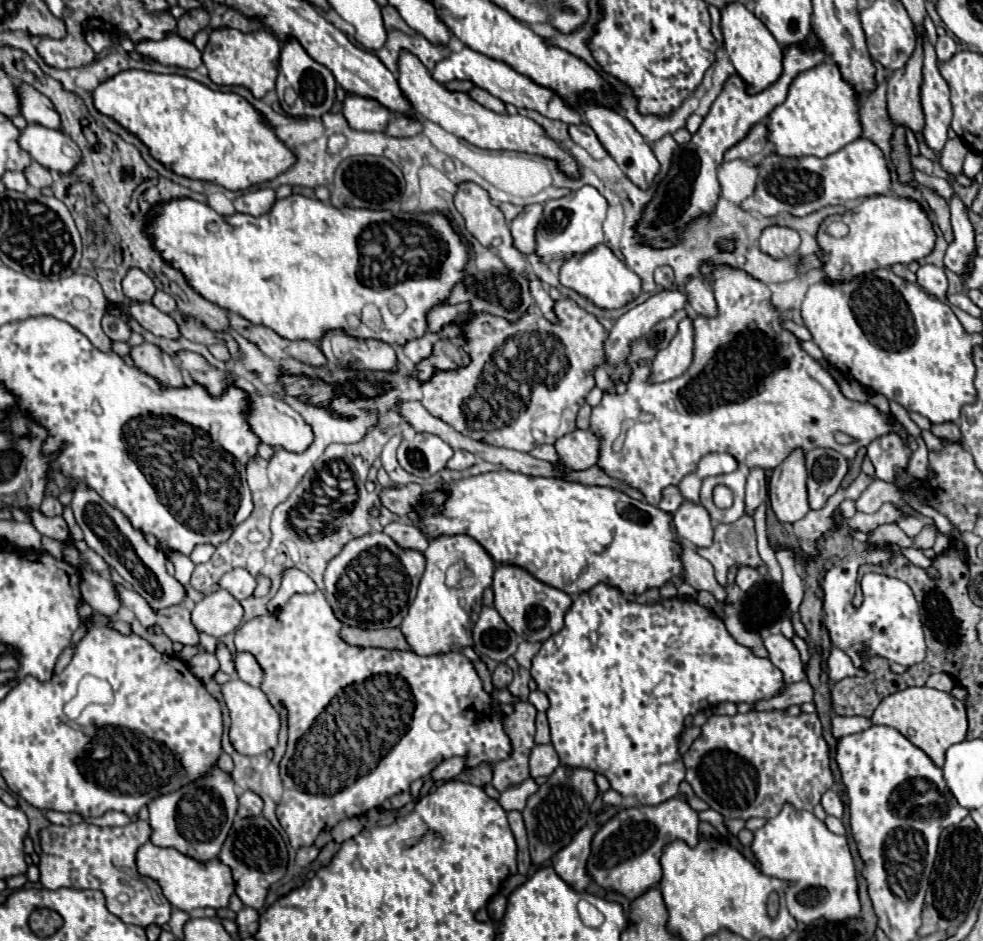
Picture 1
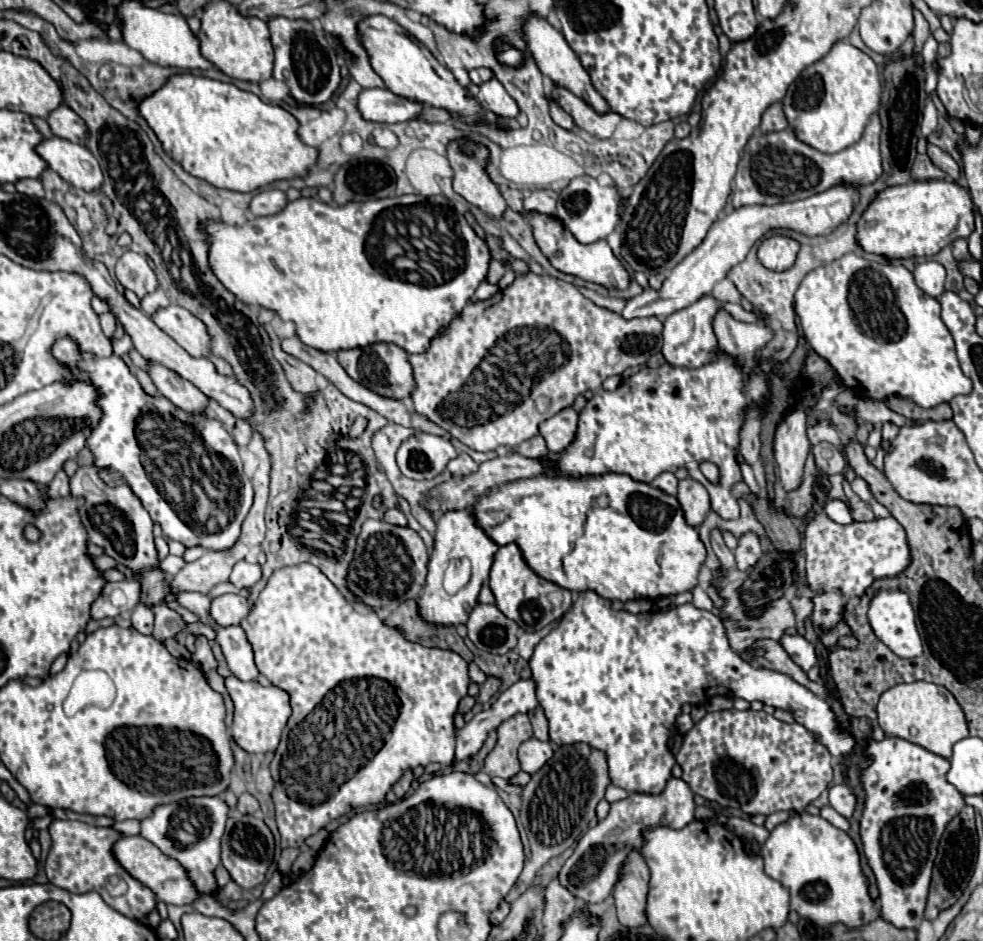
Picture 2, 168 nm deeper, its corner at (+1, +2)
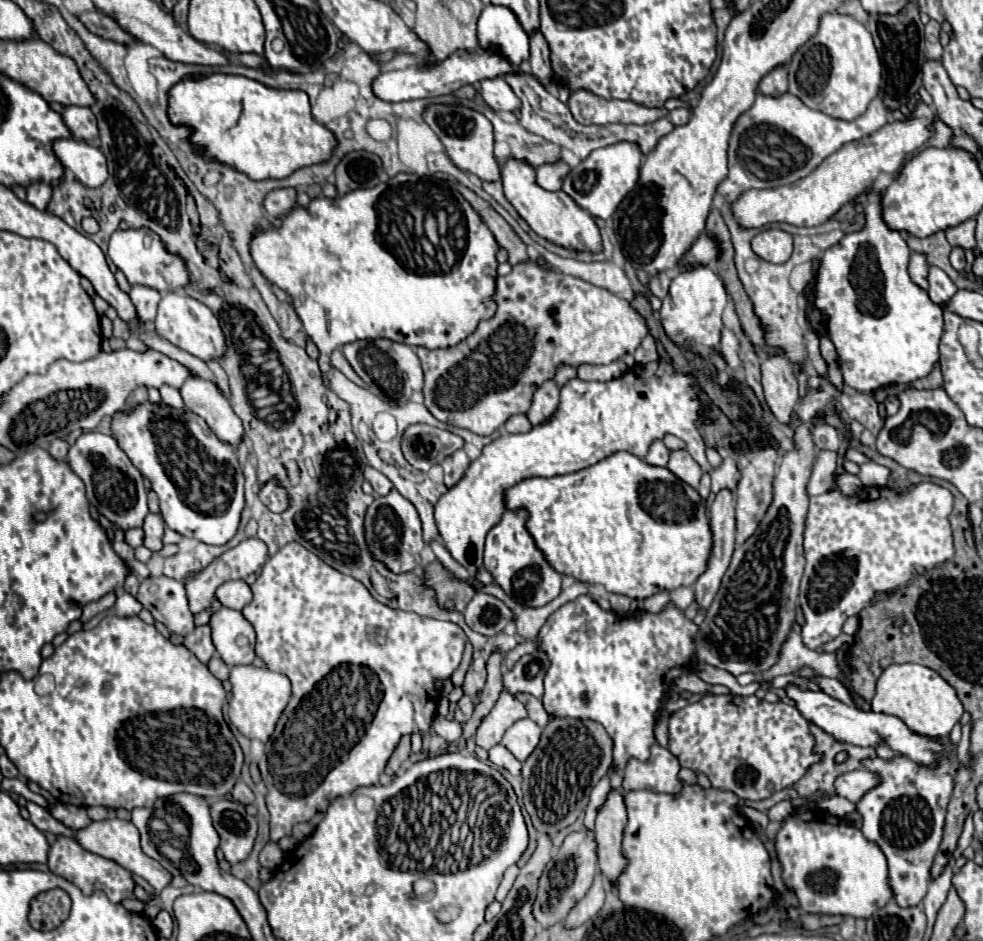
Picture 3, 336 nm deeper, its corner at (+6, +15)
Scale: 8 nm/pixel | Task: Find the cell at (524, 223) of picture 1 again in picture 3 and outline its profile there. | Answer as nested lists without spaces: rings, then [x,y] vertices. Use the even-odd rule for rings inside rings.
[[[509,157],[499,167],[501,167],[501,183],[503,183],[507,201],[517,209],[517,213],[529,223],[529,227],[539,237],[545,237],[555,245],[575,249],[575,251],[599,251],[601,249],[601,235],[599,235],[599,229],[593,217],[585,209],[581,209],[567,193],[559,191],[565,175],[571,169],[565,161],[543,163],[539,169],[535,169],[531,163],[523,159]]]

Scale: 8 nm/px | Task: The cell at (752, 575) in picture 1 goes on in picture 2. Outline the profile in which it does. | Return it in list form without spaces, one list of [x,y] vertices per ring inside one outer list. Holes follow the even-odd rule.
[[[744,534],[738,540],[738,548],[734,550],[734,556],[736,556],[738,570],[750,572],[762,556],[762,544],[760,544],[758,536],[756,534]]]

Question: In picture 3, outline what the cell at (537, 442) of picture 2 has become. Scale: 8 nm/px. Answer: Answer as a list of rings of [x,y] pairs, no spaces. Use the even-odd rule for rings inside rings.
[[[513,415],[505,421],[507,433],[527,433],[531,429],[531,423],[525,415]]]

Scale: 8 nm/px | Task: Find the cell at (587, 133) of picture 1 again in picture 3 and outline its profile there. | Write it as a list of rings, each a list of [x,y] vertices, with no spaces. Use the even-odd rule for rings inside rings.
[[[533,31],[529,35],[531,43],[531,55],[529,55],[529,65],[531,73],[543,83],[549,83],[549,73],[551,73],[551,63],[549,63],[549,47],[545,45],[545,37],[541,37],[541,31]]]

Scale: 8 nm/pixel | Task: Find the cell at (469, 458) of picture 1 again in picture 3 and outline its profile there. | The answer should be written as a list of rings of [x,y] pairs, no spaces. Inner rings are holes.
[[[459,449],[459,451],[453,453],[451,457],[447,457],[447,459],[441,463],[441,467],[443,467],[443,471],[445,471],[445,485],[447,485],[447,487],[455,487],[455,485],[461,481],[461,477],[465,475],[469,463],[471,463],[471,461],[469,461],[469,457],[467,457],[467,453],[465,453],[463,449]]]

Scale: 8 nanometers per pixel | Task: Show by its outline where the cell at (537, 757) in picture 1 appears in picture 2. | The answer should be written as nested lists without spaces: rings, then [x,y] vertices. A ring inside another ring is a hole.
[[[536,738],[522,742],[522,746],[518,748],[518,758],[522,762],[522,770],[528,774],[538,772],[552,756],[554,756],[554,750],[552,750],[550,742],[540,742]]]

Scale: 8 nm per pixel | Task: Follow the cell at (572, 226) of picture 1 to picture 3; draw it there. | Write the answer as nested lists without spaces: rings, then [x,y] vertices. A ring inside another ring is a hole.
[[[621,141],[621,143],[607,145],[603,149],[595,149],[585,161],[581,161],[579,167],[569,171],[561,189],[569,193],[577,201],[579,207],[589,209],[593,217],[609,219],[619,207],[619,203],[623,201],[623,197],[635,187],[639,179],[641,157],[643,155],[637,143],[631,143],[631,141]]]

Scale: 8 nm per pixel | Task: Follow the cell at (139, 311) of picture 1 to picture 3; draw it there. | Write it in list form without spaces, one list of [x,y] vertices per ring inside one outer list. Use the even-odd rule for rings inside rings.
[[[165,293],[161,303],[159,303],[159,311],[157,311],[157,319],[155,319],[155,331],[165,337],[167,341],[171,341],[173,345],[177,345],[179,349],[203,359],[203,361],[213,361],[225,355],[227,351],[227,341],[225,341],[225,333],[219,325],[219,319],[213,315],[213,311],[203,305],[201,301],[183,295],[183,293]]]

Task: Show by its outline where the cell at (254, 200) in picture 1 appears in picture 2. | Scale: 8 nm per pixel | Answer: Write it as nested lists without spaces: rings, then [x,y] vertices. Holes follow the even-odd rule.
[[[264,190],[260,194],[256,194],[250,202],[250,212],[254,216],[270,216],[270,214],[278,214],[278,210],[282,210],[282,206],[286,206],[286,194],[282,190]]]

